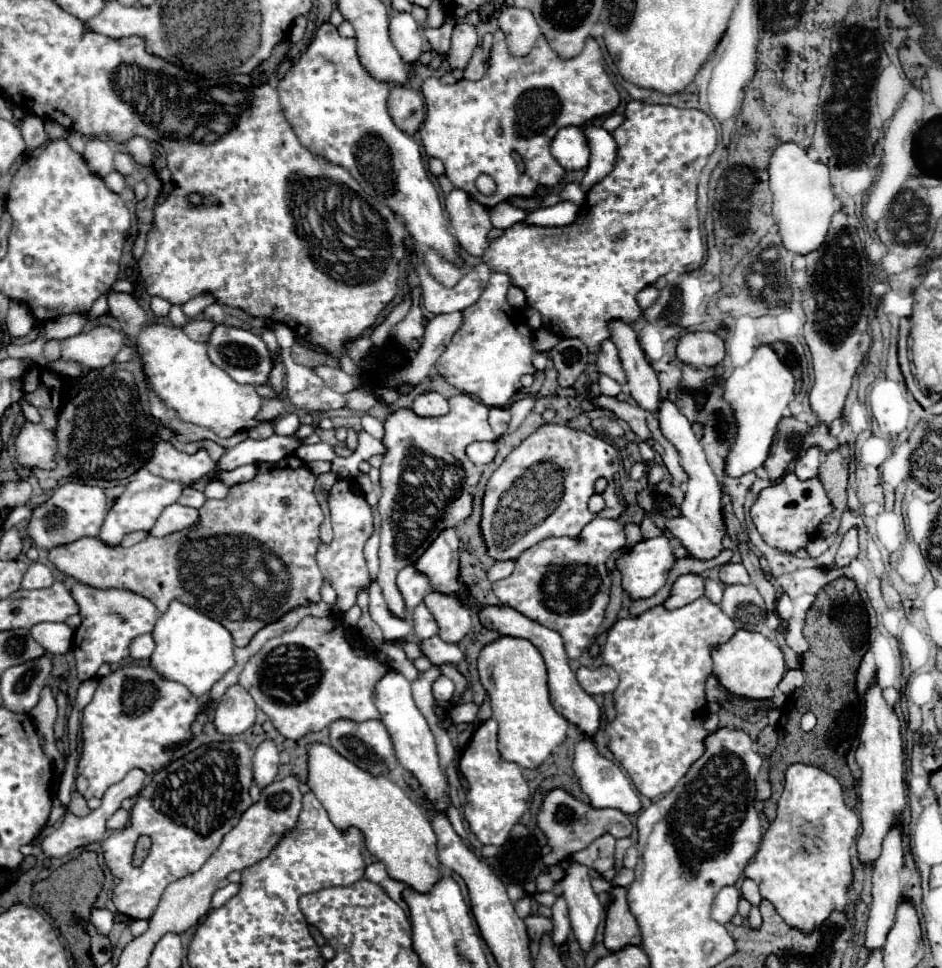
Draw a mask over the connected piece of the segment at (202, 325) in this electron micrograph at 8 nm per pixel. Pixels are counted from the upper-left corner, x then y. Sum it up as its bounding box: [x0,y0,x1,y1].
[181,319,213,341]

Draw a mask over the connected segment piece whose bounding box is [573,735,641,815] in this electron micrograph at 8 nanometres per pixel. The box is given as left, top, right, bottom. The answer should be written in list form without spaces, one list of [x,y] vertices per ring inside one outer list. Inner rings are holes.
[[[579,737],[577,743],[577,751],[575,751],[575,759],[573,759],[573,769],[575,775],[579,777],[579,785],[583,789],[583,793],[591,799],[591,805],[601,809],[601,807],[613,807],[613,809],[621,809],[623,813],[637,813],[641,809],[641,801],[637,797],[637,791],[631,787],[631,781],[627,779],[627,775],[611,761],[607,761],[603,755],[599,755],[593,739],[587,737]]]

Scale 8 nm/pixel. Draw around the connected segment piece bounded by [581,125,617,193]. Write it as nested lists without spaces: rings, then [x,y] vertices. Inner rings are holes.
[[[589,125],[585,127],[585,135],[591,147],[591,159],[589,159],[587,173],[581,181],[583,193],[587,193],[597,181],[601,181],[613,169],[617,159],[617,143],[607,129]]]

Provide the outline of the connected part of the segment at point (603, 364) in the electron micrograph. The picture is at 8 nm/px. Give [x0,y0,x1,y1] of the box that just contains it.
[597,339,625,383]

